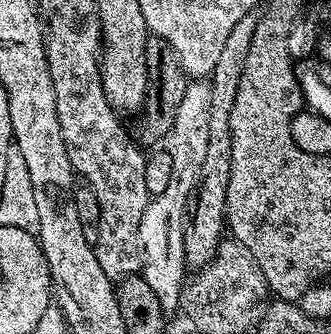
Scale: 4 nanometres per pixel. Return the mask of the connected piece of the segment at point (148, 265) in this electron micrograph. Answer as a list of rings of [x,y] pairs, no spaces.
[[[194,78],[184,90],[184,99],[176,110],[176,122],[172,122],[172,130],[168,137],[168,150],[172,154],[172,178],[168,181],[159,196],[151,196],[144,210],[144,218],[140,218],[140,246],[142,247],[141,275],[152,290],[156,290],[156,298],[160,298],[160,306],[168,314],[179,311],[178,298],[182,293],[182,285],[188,276],[186,255],[184,254],[184,234],[188,223],[188,205],[194,195],[196,178],[200,178],[200,166],[204,166],[204,157],[208,154],[208,105],[212,98],[209,79]]]

